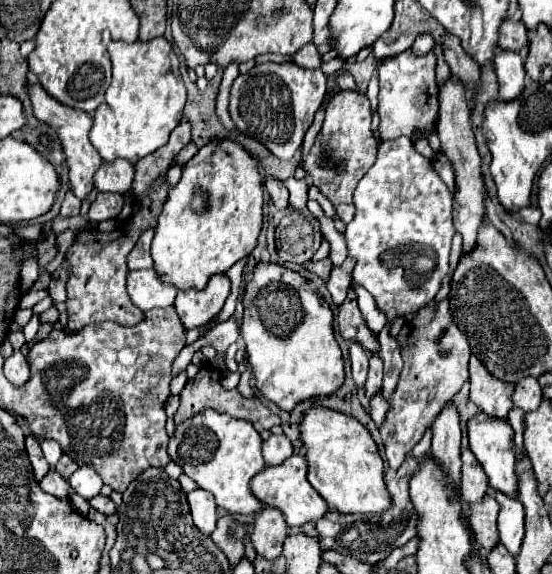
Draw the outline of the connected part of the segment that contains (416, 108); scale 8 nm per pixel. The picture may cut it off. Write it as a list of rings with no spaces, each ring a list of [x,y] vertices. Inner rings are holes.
[[[403,51],[397,57],[381,59],[377,67],[379,75],[379,135],[383,141],[397,139],[401,135],[411,137],[415,129],[423,131],[423,135],[435,127],[439,101],[437,101],[437,85],[435,85],[435,55],[427,53],[423,57],[413,55],[411,51]]]

